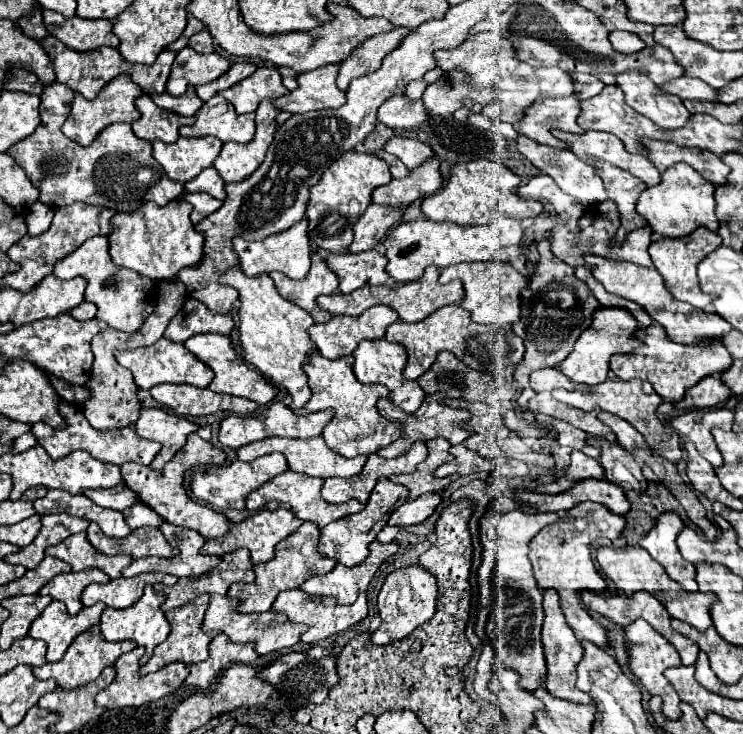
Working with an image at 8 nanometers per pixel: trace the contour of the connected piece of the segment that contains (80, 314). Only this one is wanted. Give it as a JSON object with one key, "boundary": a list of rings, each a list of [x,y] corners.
{"boundary":[[[83,301],[83,303],[79,303],[79,307],[73,307],[73,311],[71,311],[71,315],[75,317],[75,319],[83,319],[83,321],[89,321],[89,319],[93,319],[95,317],[95,311],[97,311],[97,307],[93,305],[93,303],[89,303],[89,301]]]}

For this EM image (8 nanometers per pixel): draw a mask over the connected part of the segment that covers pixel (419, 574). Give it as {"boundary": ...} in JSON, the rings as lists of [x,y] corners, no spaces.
{"boundary":[[[409,565],[409,567],[389,573],[377,595],[377,609],[379,609],[381,625],[371,635],[373,643],[387,645],[391,641],[399,641],[399,639],[407,637],[413,629],[417,629],[419,625],[423,625],[425,621],[429,621],[433,617],[435,601],[437,601],[437,581],[423,567]]]}

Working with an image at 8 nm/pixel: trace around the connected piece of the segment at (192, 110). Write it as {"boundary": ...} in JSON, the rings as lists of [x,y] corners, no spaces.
{"boundary":[[[193,85],[187,87],[187,91],[183,95],[179,95],[179,97],[173,97],[173,95],[167,95],[167,93],[159,93],[159,95],[151,95],[151,99],[159,107],[163,107],[167,111],[175,111],[179,115],[195,115],[197,109],[203,105],[203,101],[197,97]]]}

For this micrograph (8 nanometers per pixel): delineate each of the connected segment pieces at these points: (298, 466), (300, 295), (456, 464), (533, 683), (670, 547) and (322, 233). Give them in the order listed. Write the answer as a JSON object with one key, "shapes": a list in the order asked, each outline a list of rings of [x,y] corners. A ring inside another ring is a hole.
{"shapes":[[[[317,435],[317,437],[311,437],[311,439],[287,439],[287,437],[267,437],[267,439],[261,439],[261,441],[255,441],[255,443],[249,443],[247,447],[239,447],[235,453],[237,453],[237,459],[239,461],[253,461],[261,455],[267,455],[267,453],[273,453],[273,451],[279,451],[285,455],[287,459],[287,467],[291,471],[297,471],[297,473],[305,473],[305,475],[311,475],[311,477],[321,477],[321,479],[327,479],[327,477],[353,477],[353,475],[359,475],[365,461],[367,461],[367,455],[359,455],[359,457],[343,457],[335,451],[331,451],[323,437]]],[[[319,251],[313,253],[311,269],[305,279],[301,281],[287,279],[285,275],[279,275],[279,271],[273,271],[269,277],[275,281],[275,287],[281,297],[305,309],[317,323],[325,323],[333,317],[329,311],[321,309],[315,301],[319,295],[331,295],[337,289],[337,275],[327,267],[325,257]]],[[[463,443],[461,445],[453,445],[451,447],[451,455],[455,457],[451,463],[445,463],[441,465],[435,475],[437,477],[447,477],[447,475],[471,475],[471,473],[477,473],[479,469],[479,455],[469,451]]],[[[521,509],[501,515],[499,521],[499,557],[497,573],[493,573],[495,603],[485,625],[485,633],[495,649],[495,665],[509,667],[519,675],[519,687],[533,693],[545,679],[545,657],[541,645],[541,623],[543,623],[543,593],[535,587],[533,567],[529,563],[529,541],[549,523],[559,519],[557,513],[525,513]]],[[[665,511],[655,519],[655,527],[641,537],[639,545],[649,551],[649,555],[687,591],[697,591],[695,567],[683,559],[677,549],[677,535],[683,529],[683,521],[675,511]]],[[[347,151],[321,175],[319,183],[311,187],[311,197],[307,201],[309,219],[309,239],[329,253],[347,251],[347,243],[353,241],[353,225],[359,215],[371,205],[371,191],[379,185],[391,181],[389,165],[375,153]]]]}

